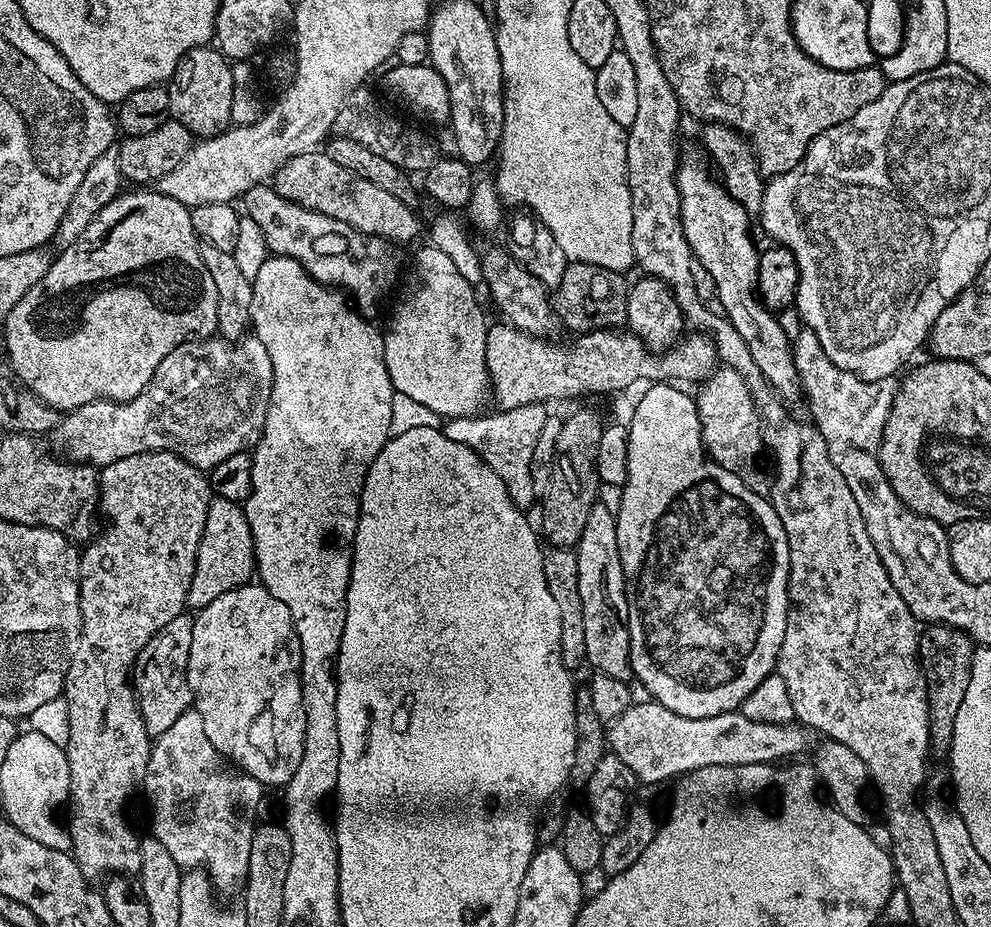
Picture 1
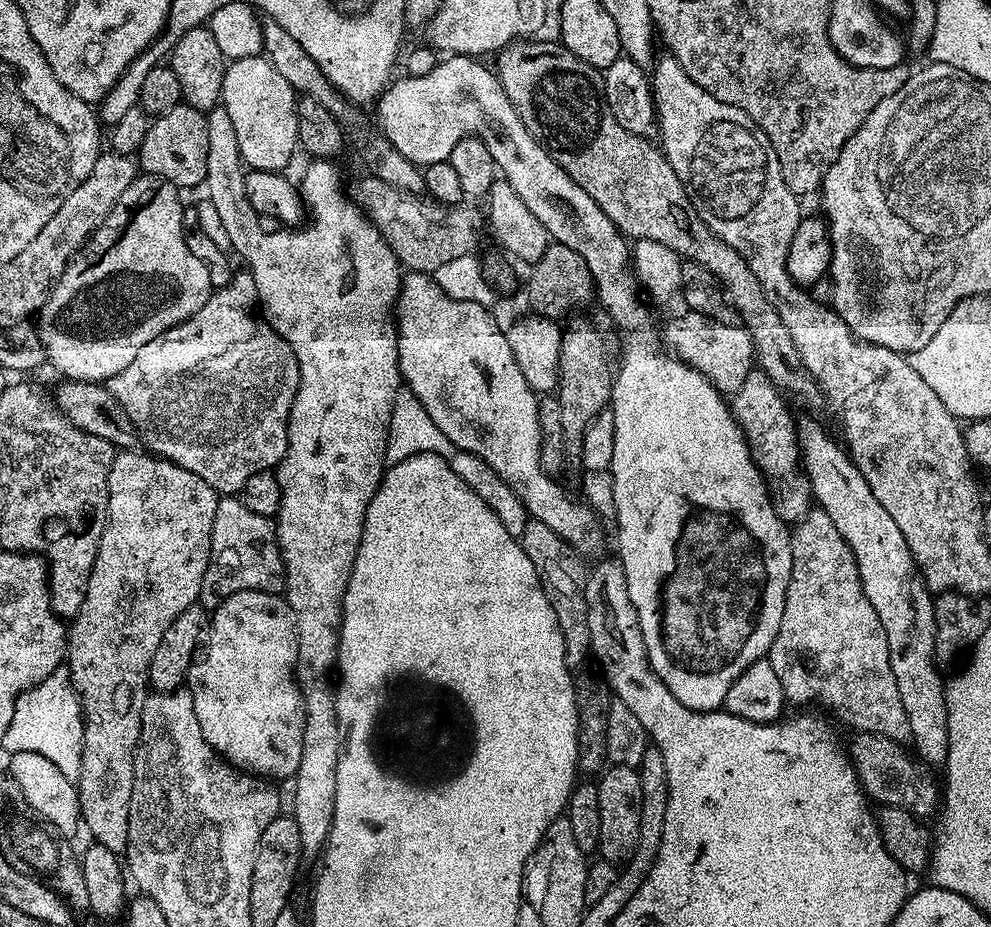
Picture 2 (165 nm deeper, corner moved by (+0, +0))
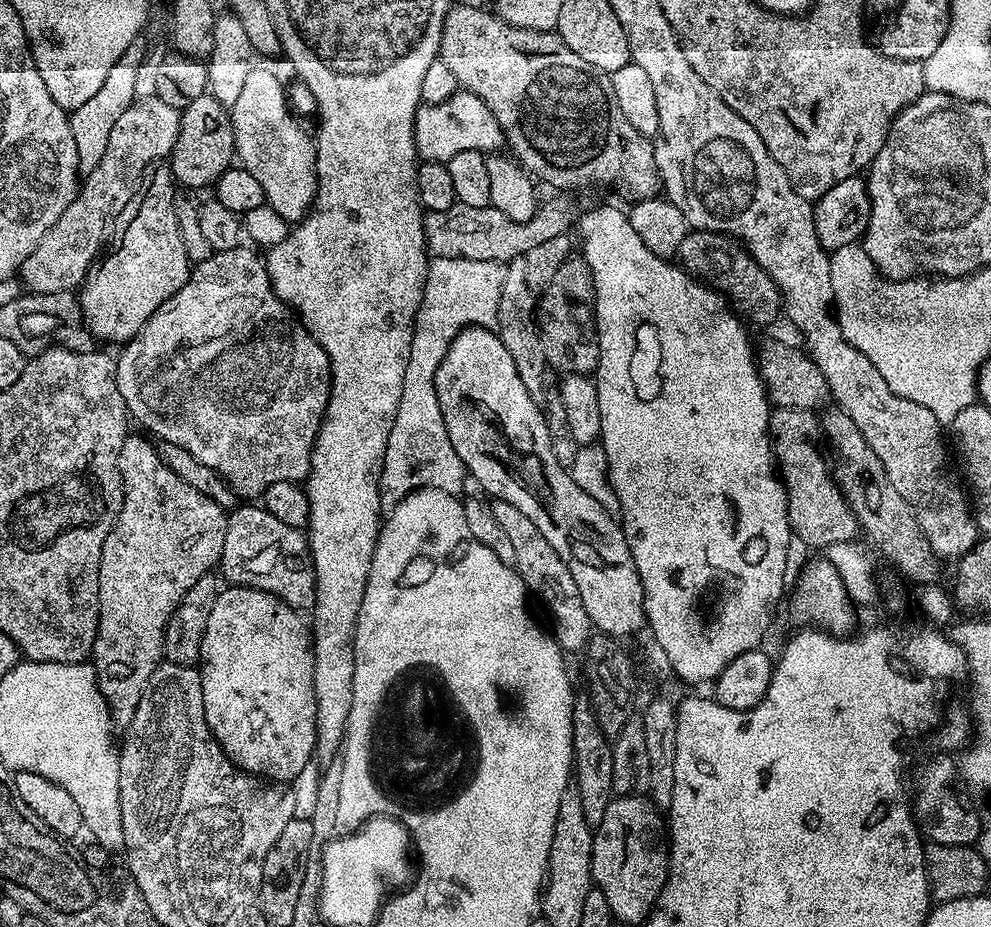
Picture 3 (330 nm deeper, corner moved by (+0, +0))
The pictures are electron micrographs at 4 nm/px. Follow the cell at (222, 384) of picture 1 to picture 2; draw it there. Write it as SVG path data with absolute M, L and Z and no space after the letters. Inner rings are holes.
M247 270L237 271L225 288L215 289L212 297L206 302L206 306L202 306L202 310L198 310L198 314L194 314L188 320L183 320L178 327L166 330L158 338L146 342L146 346L142 346L142 350L138 350L138 358L134 358L134 362L130 362L130 366L126 366L126 370L114 374L106 381L106 387L110 390L110 394L114 394L114 398L126 410L126 414L130 414L143 445L145 447L147 445L149 447L147 449L151 453L198 474L202 478L202 482L209 484L217 494L243 493L246 478L250 478L250 474L275 469L279 465L280 459L288 454L288 419L290 410L294 406L294 398L298 394L299 385L300 363L298 358L294 354L294 350L290 350L290 342L286 342L286 338L277 334L263 315L258 314L256 283L252 273Z

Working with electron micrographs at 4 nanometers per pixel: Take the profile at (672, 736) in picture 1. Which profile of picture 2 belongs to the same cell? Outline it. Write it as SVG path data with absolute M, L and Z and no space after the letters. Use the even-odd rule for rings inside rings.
M863 730L857 731L853 736L856 737L846 744L846 751L865 796L875 803L877 800L877 805L901 808L921 818L927 818L935 808L937 811L941 807L942 788L938 783L938 776L932 773L935 771L917 759L901 741Z

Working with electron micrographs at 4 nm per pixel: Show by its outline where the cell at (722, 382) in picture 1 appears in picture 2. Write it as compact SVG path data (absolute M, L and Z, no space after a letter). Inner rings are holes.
M753 370L746 378L746 382L742 382L742 386L738 386L738 390L731 393L730 396L732 417L738 422L748 443L748 448L752 452L752 460L756 464L756 469L760 471L764 483L768 486L774 510L778 514L778 518L783 520L785 524L795 526L810 511L814 501L808 476L802 470L800 463L800 443L796 433L798 420L797 417L792 417L787 403L789 404L789 401L786 399L785 393L776 388L774 382L770 382L770 378L765 372L759 370Z

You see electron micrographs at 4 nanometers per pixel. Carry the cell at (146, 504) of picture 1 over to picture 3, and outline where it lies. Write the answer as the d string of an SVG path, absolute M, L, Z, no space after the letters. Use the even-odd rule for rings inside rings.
M130 434L122 442L118 466L120 481L124 484L124 501L116 525L102 546L98 570L100 617L90 663L96 669L96 681L112 711L113 725L120 730L127 729L134 718L150 674L154 674L164 660L164 631L174 610L184 601L186 590L219 565L228 525L225 509L219 508L206 494L194 490L194 486L186 486L186 482L162 462L156 444L148 440Z

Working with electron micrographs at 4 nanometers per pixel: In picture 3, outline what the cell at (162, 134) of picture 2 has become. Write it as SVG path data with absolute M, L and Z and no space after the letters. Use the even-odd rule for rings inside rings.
M205 94L202 98L194 98L180 113L180 129L178 130L178 142L174 142L174 148L170 157L172 166L172 179L177 185L185 188L204 190L204 187L215 185L216 179L227 169L233 167L236 160L236 143L234 142L234 126L232 114L224 108L218 98Z

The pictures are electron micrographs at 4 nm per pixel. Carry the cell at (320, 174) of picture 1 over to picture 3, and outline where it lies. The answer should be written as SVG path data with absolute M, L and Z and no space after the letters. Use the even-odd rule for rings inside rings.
M556 194L549 204L541 203L536 209L534 218L530 222L514 222L512 218L506 218L502 210L493 208L479 208L478 206L468 206L457 202L450 210L441 212L424 212L424 247L429 257L435 258L474 258L474 262L498 262L507 265L510 260L523 258L534 246L539 246L542 242L547 242L550 238L558 238L569 231L568 227L573 227L572 204L567 200L567 195Z

